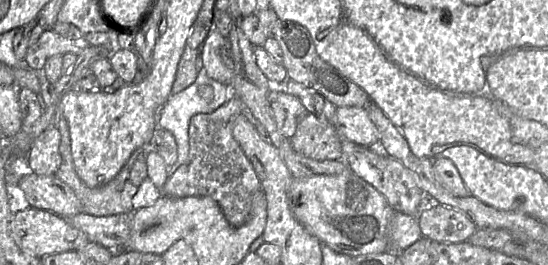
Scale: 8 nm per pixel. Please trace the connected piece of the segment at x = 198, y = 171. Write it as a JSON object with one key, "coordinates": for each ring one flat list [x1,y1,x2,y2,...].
{"coordinates":[[231,93,231,98,215,112,195,115,189,124,188,158,168,176,161,189,164,196,176,198,209,196,235,227,250,219,253,196,262,189,252,164,232,134,233,122,241,114,248,114,248,110,242,100]]}

